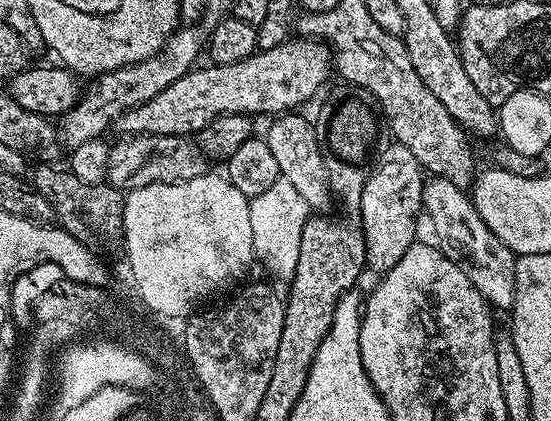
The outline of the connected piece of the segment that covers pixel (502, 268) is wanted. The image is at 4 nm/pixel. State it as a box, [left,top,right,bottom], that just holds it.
[422,176,516,309]

